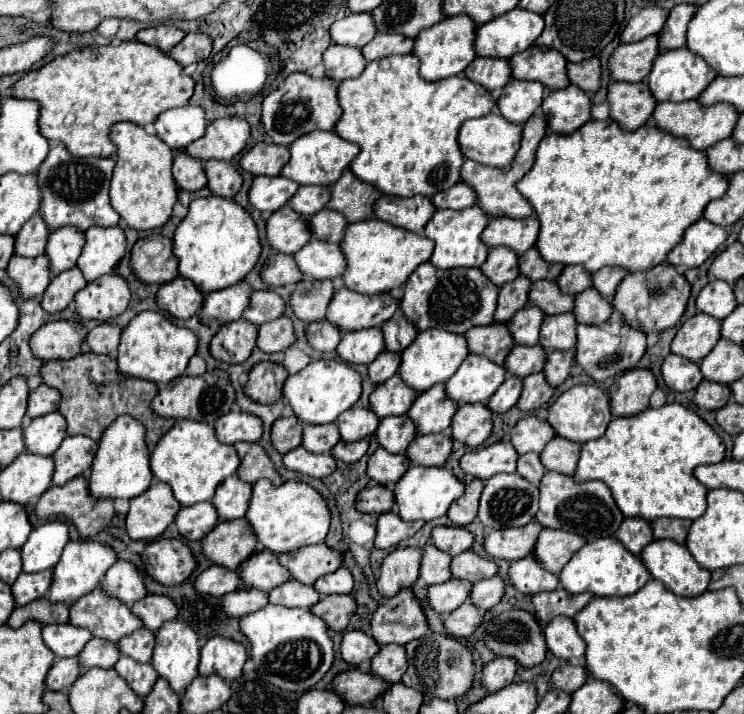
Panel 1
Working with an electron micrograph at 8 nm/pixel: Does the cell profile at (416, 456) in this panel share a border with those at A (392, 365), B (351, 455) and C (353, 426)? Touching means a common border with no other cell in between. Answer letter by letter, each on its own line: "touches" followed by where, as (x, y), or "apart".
A: apart
B: apart
C: apart

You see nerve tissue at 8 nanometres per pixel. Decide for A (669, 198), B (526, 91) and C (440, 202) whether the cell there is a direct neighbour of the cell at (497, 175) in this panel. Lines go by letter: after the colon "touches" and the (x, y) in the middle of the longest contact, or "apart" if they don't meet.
A: touches (526, 173)
B: touches (532, 115)
C: touches (470, 188)

